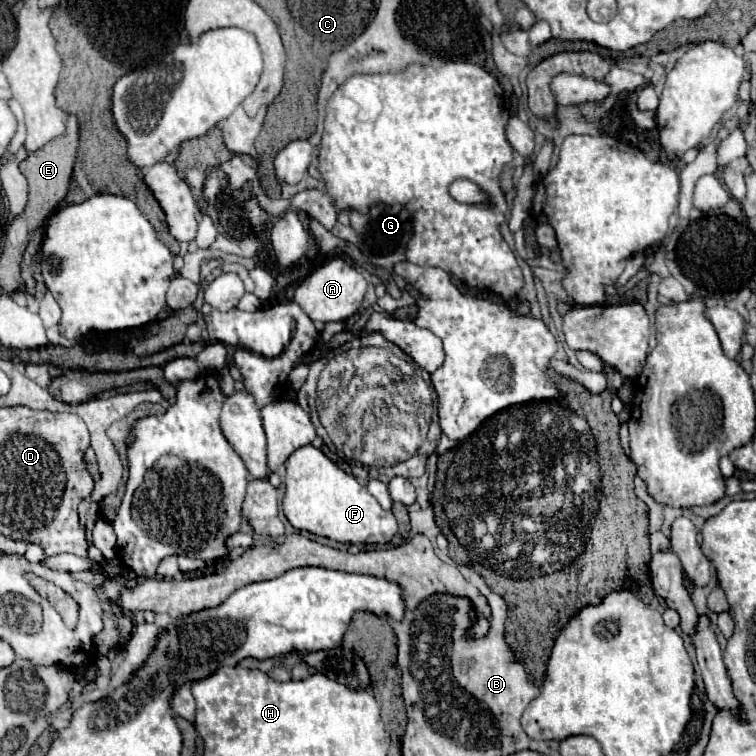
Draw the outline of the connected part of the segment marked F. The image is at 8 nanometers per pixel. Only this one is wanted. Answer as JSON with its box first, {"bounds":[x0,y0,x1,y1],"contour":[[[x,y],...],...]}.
{"bounds":[284,445,398,545],"contour":[[[304,445],[288,457],[284,485],[284,515],[300,531],[324,535],[340,543],[374,545],[386,545],[398,531],[398,523],[392,511],[384,511],[366,491],[366,487],[356,481],[354,475],[344,473],[336,463],[332,463],[320,449],[312,445]]]}

